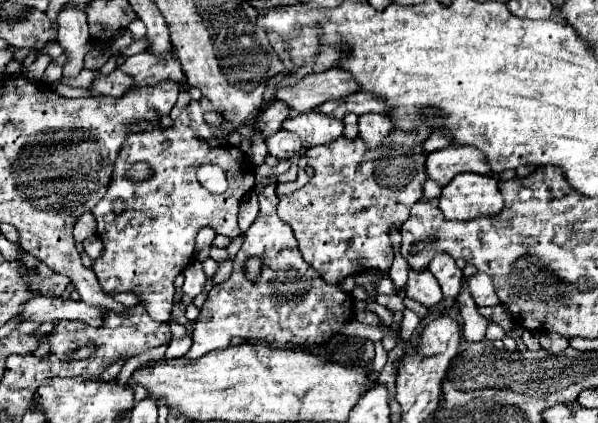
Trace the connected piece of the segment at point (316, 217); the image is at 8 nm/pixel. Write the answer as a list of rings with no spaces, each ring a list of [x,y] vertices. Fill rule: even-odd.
[[[394,131],[382,145],[382,151],[368,151],[362,139],[350,143],[342,135],[342,139],[336,139],[330,147],[314,147],[304,153],[308,165],[314,169],[314,177],[294,193],[280,197],[278,215],[292,227],[306,263],[314,267],[322,279],[328,283],[340,283],[346,275],[358,273],[358,269],[382,269],[384,273],[390,271],[394,251],[388,231],[392,225],[400,227],[408,219],[410,207],[422,197],[422,185],[426,181],[422,171],[426,159],[426,153],[422,151],[424,139],[428,139],[426,131],[414,131],[414,135],[402,135],[402,131]]]

